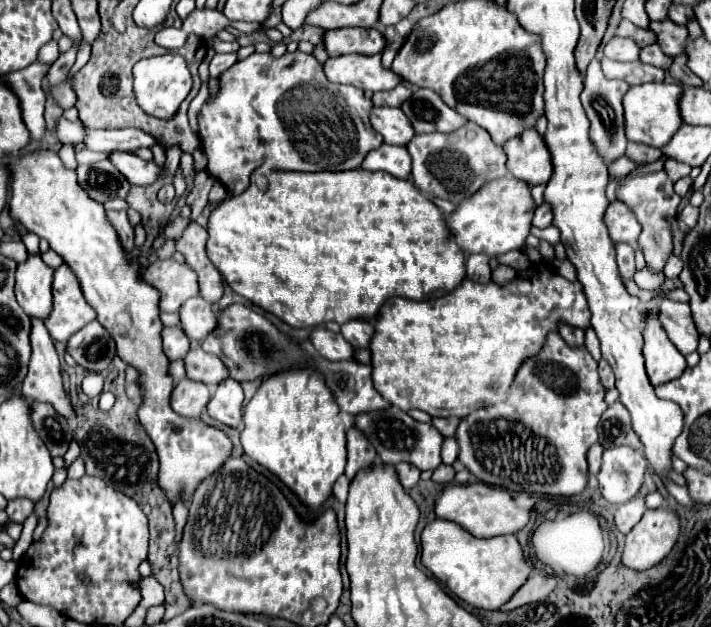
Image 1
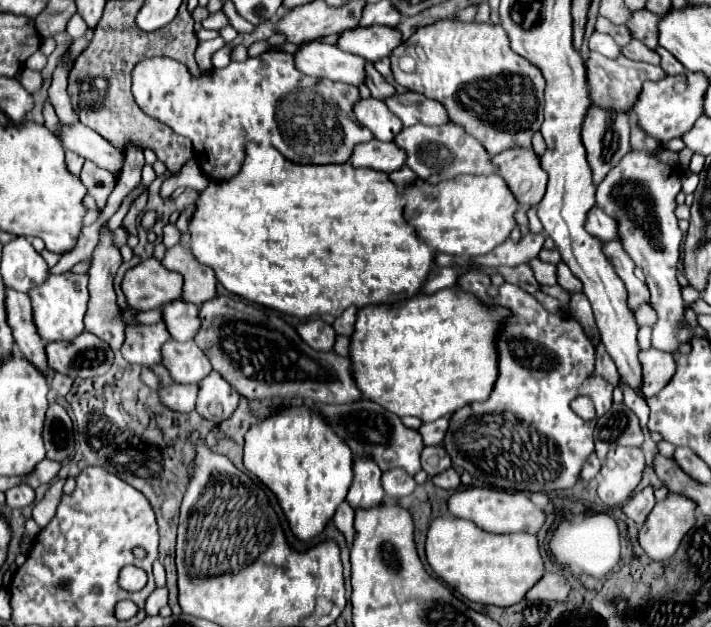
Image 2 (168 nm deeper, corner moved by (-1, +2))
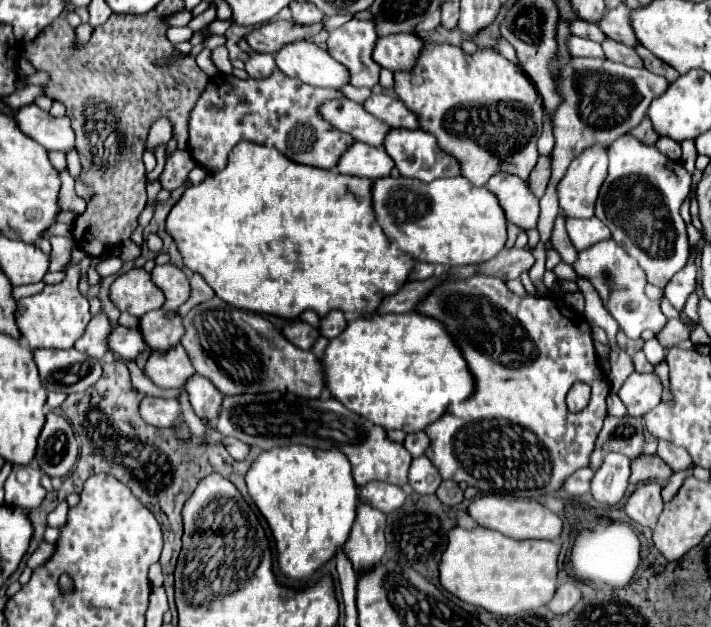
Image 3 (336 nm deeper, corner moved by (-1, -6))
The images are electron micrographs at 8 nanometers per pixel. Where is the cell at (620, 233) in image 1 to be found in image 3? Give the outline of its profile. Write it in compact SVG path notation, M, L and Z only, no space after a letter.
M567 218L567 232L577 250L589 248L601 240L609 240L611 232L609 228L599 220L599 218L587 218L587 220L577 220L577 218Z

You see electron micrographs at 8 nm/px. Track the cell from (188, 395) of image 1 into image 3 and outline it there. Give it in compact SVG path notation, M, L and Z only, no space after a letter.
M145 396L139 408L143 420L157 428L171 428L181 418L181 406L175 398Z

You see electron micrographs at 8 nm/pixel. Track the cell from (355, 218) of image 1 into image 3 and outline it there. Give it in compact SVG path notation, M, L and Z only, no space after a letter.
M239 142L229 154L229 164L225 170L221 170L217 174L209 174L201 184L185 190L183 198L173 206L173 210L167 216L167 232L177 242L177 248L183 254L185 266L193 272L199 272L205 278L205 282L215 290L215 294L235 308L243 308L243 310L251 310L251 312L265 312L265 314L273 314L279 318L283 316L287 320L297 320L305 310L313 310L321 318L327 316L331 310L355 312L359 316L373 316L373 314L377 314L381 300L385 296L393 296L393 292L399 292L401 284L407 282L409 272L415 266L415 260L413 260L413 256L407 256L405 252L397 250L395 244L385 236L385 232L373 212L371 186L373 186L373 182L369 178L345 176L335 170L321 170L321 168L313 168L313 166L293 164L291 160L281 156L281 152L277 152L275 148L259 146L253 142Z

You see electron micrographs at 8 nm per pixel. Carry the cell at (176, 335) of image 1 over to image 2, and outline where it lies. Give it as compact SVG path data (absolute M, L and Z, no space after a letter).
M165 324L153 326L127 326L125 342L121 346L121 354L131 364L151 366L161 364L161 346L169 340L169 332Z

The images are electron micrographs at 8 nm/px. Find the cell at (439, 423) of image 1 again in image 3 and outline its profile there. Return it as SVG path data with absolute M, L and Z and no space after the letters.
M413 432L413 434L407 434L403 444L417 458L417 456L423 456L425 450L429 448L429 436L425 432Z

